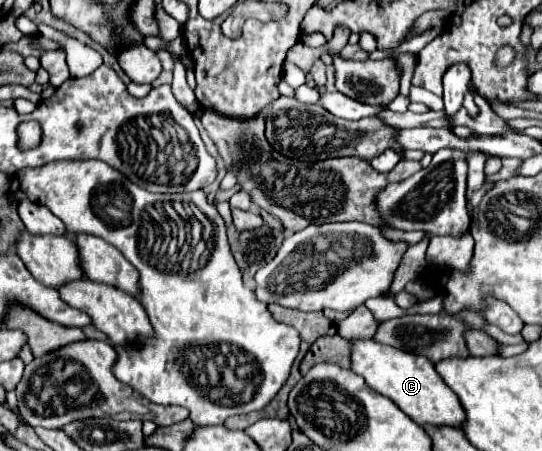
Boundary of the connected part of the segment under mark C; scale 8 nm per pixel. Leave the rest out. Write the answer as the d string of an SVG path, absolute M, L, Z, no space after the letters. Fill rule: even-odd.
M359 339L353 341L351 371L361 375L373 391L389 397L405 415L409 415L421 427L447 425L461 429L467 421L461 401L457 401L457 395L447 387L443 377L437 373L435 363L431 359L425 359L423 355L375 343L373 339Z

